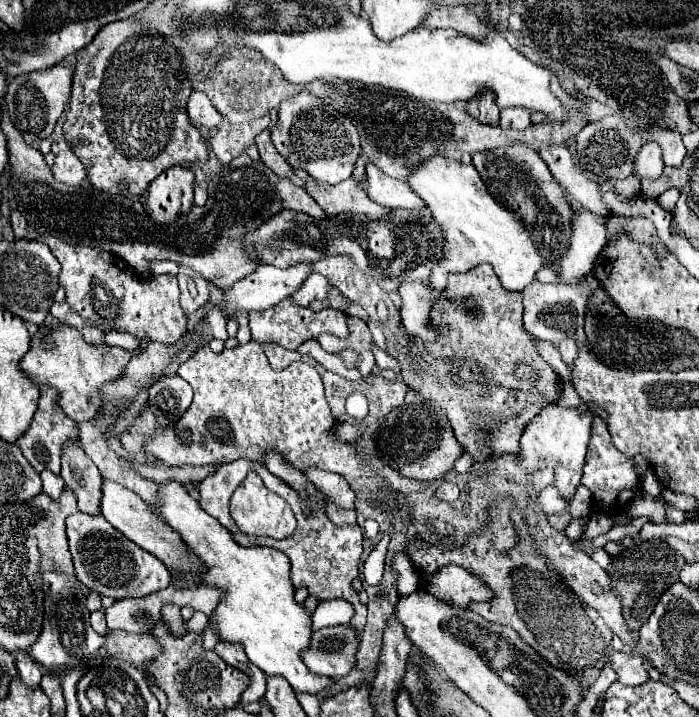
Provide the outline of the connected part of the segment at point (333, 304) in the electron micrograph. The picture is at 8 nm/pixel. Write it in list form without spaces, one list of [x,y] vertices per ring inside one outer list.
[[[330,287],[328,303],[330,303],[330,309],[334,309],[334,311],[344,311],[348,307],[348,299],[336,287]]]

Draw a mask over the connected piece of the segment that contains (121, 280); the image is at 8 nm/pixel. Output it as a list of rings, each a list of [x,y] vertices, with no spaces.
[[[28,231],[26,239],[44,241],[62,263],[60,285],[66,289],[66,303],[76,309],[88,323],[94,323],[104,333],[120,331],[136,339],[148,339],[164,345],[178,341],[186,329],[186,313],[178,303],[178,281],[174,275],[150,277],[144,281],[120,257],[82,245],[68,245],[58,237],[38,235]]]

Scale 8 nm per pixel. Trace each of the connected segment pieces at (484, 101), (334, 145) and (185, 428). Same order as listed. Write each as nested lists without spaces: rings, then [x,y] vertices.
[[[480,93],[470,103],[466,103],[466,113],[486,125],[498,125],[500,121],[500,109],[494,105],[494,97],[490,93]]]
[[[298,93],[280,103],[278,123],[272,129],[272,141],[278,153],[298,169],[304,169],[318,181],[340,183],[352,175],[352,167],[360,157],[360,135],[354,123],[310,93]]]
[[[250,341],[234,349],[224,349],[220,355],[206,345],[180,365],[177,374],[192,385],[194,401],[178,423],[154,433],[152,441],[146,443],[148,455],[154,455],[166,465],[222,465],[236,459],[248,459],[258,461],[258,465],[266,465],[264,453],[276,451],[288,465],[302,473],[306,473],[308,467],[338,473],[350,483],[350,489],[360,499],[382,499],[394,501],[398,505],[408,505],[400,493],[386,489],[386,483],[368,467],[368,463],[358,457],[358,451],[352,443],[344,443],[332,437],[332,429],[338,421],[324,397],[324,385],[316,367],[294,363],[284,371],[272,371],[268,359],[264,357],[262,345],[258,341]]]

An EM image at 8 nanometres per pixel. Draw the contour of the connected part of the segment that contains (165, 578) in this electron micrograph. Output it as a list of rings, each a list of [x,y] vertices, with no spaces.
[[[76,511],[66,519],[66,533],[76,577],[88,589],[104,597],[146,597],[150,593],[166,589],[172,583],[172,573],[158,557],[122,537],[122,533],[118,533],[118,529],[114,529],[102,515],[94,517]]]

